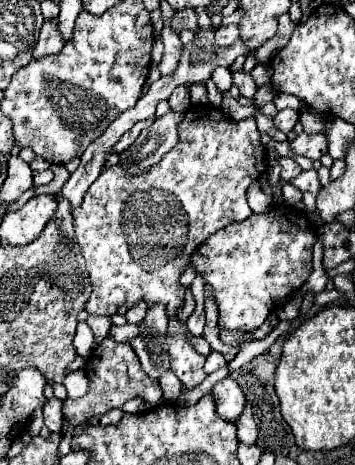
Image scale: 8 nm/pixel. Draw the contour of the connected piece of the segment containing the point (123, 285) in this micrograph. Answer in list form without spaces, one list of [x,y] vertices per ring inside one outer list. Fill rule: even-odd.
[[[197,104],[183,114],[183,120],[179,122],[179,142],[175,144],[175,148],[169,150],[161,158],[161,162],[151,168],[149,174],[127,176],[125,168],[111,166],[109,170],[101,172],[101,176],[87,190],[81,206],[73,210],[75,240],[81,246],[91,282],[91,296],[85,304],[85,310],[89,314],[113,316],[119,306],[127,304],[131,308],[139,298],[145,298],[149,306],[163,302],[169,314],[167,344],[171,370],[177,374],[185,388],[195,388],[207,374],[203,370],[205,356],[197,354],[195,348],[187,342],[187,326],[179,324],[175,318],[175,312],[183,306],[185,296],[183,288],[179,286],[179,276],[183,274],[191,254],[203,240],[233,222],[243,222],[253,214],[245,200],[245,192],[265,170],[267,154],[261,146],[255,118],[233,122],[215,106]]]

